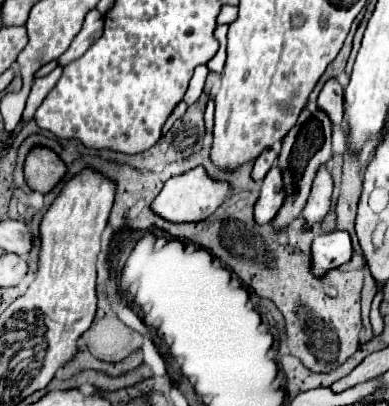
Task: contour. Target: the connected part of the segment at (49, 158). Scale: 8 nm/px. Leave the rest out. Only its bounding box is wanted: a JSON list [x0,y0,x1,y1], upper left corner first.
[23,146,65,194]

